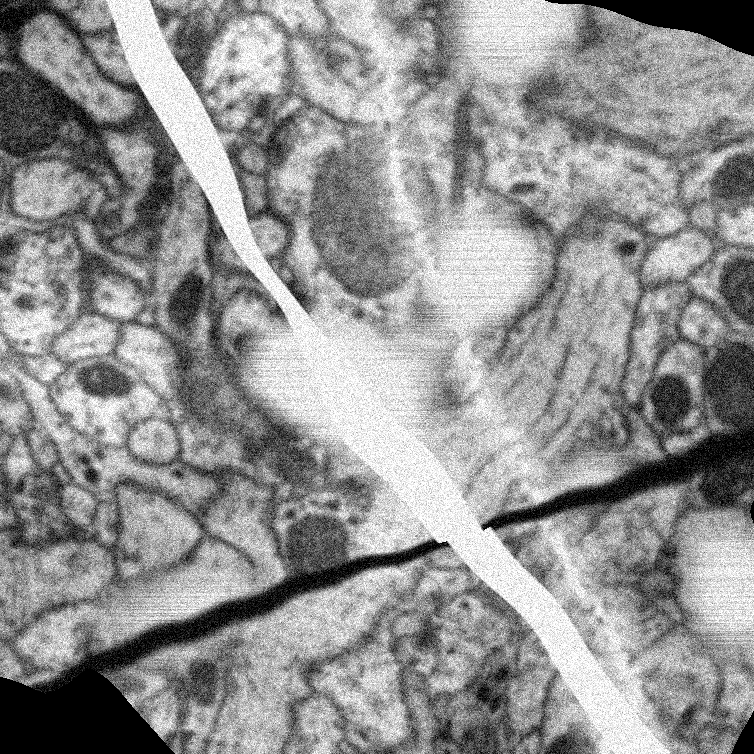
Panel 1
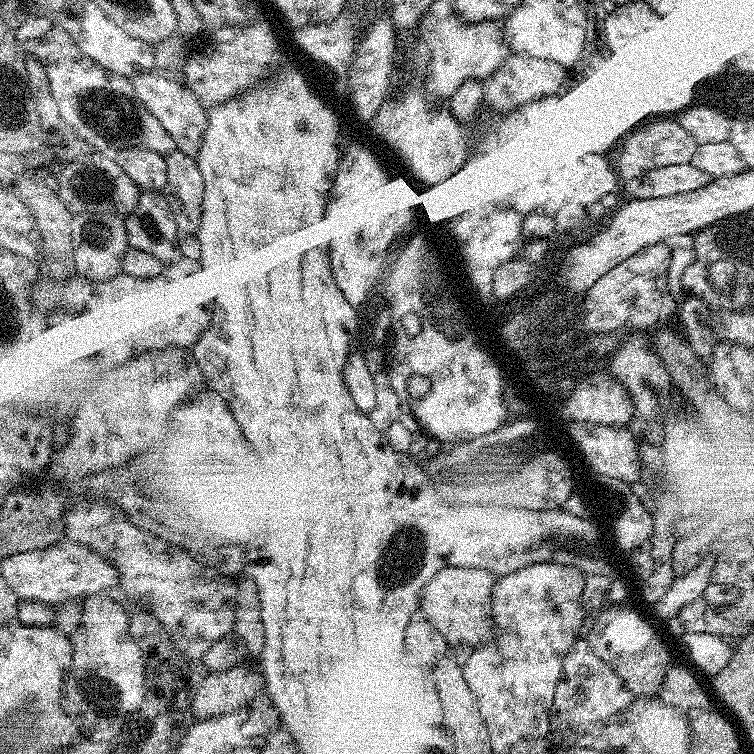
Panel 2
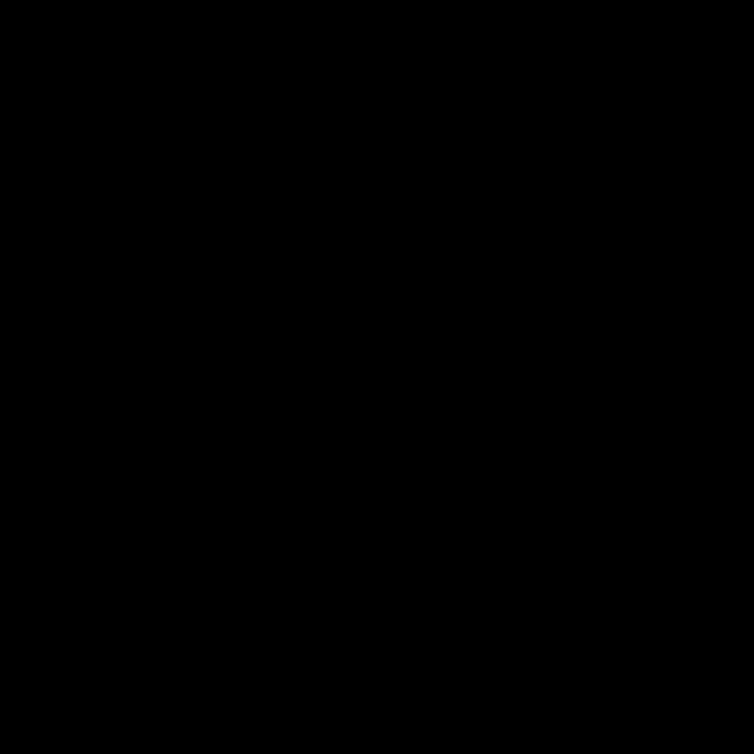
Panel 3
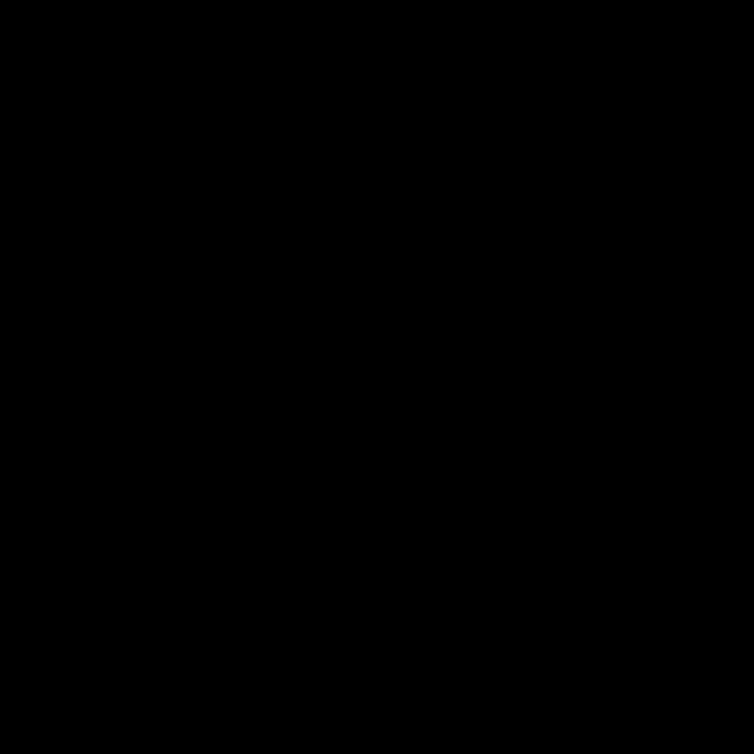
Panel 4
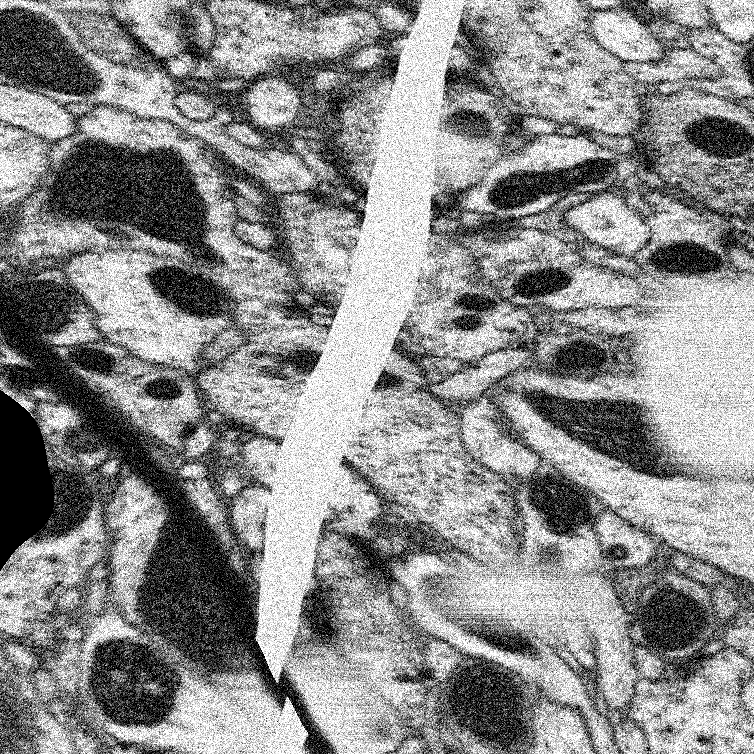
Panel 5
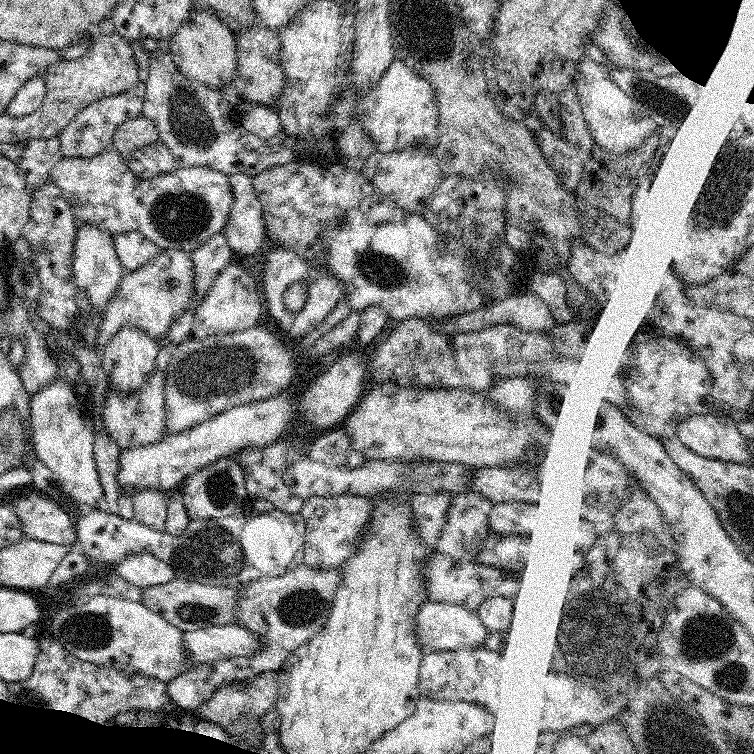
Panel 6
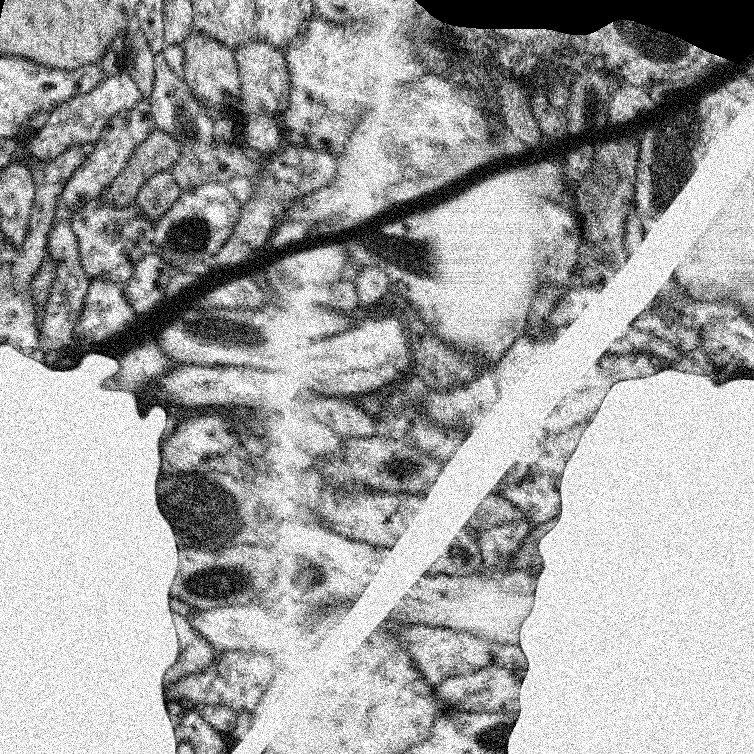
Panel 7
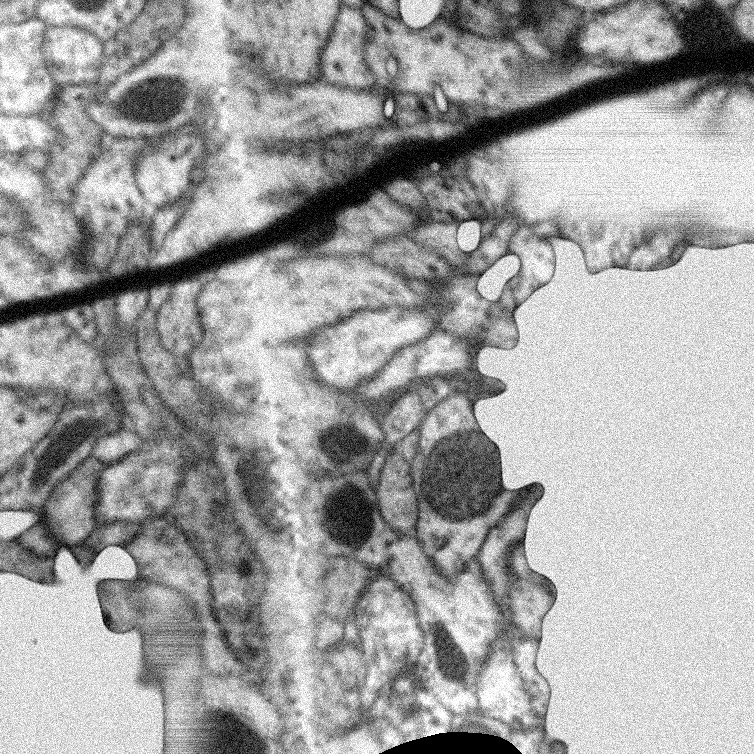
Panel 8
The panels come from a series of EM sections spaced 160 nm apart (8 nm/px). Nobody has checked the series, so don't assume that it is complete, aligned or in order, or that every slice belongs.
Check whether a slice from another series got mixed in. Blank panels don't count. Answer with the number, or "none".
5

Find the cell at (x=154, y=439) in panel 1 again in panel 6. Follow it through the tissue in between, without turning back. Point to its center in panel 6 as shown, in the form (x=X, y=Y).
(x=243, y=228)

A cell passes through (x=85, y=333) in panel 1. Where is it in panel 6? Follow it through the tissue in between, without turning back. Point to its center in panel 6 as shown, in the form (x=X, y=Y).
(x=150, y=296)

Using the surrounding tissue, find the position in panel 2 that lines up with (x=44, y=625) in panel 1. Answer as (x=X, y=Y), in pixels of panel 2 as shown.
(x=622, y=688)

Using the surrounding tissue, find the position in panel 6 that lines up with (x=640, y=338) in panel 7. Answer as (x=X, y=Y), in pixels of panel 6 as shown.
(x=597, y=307)

